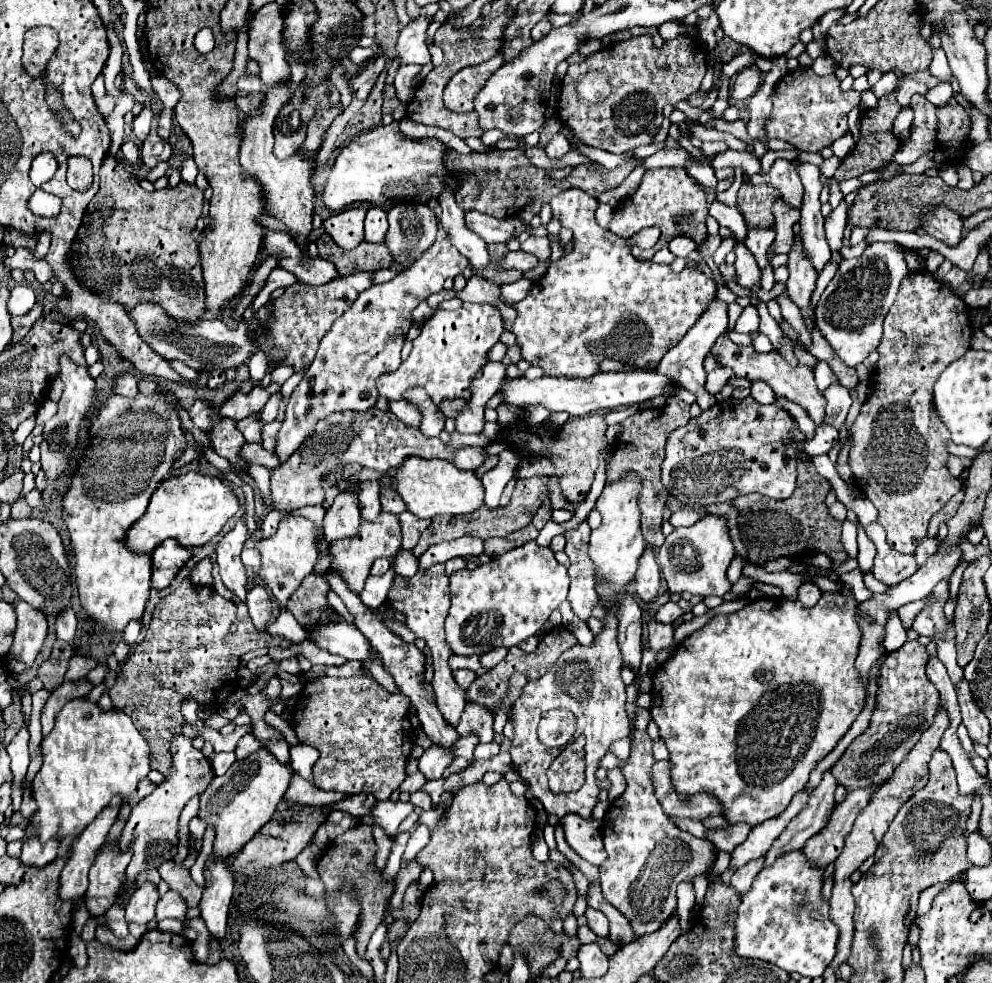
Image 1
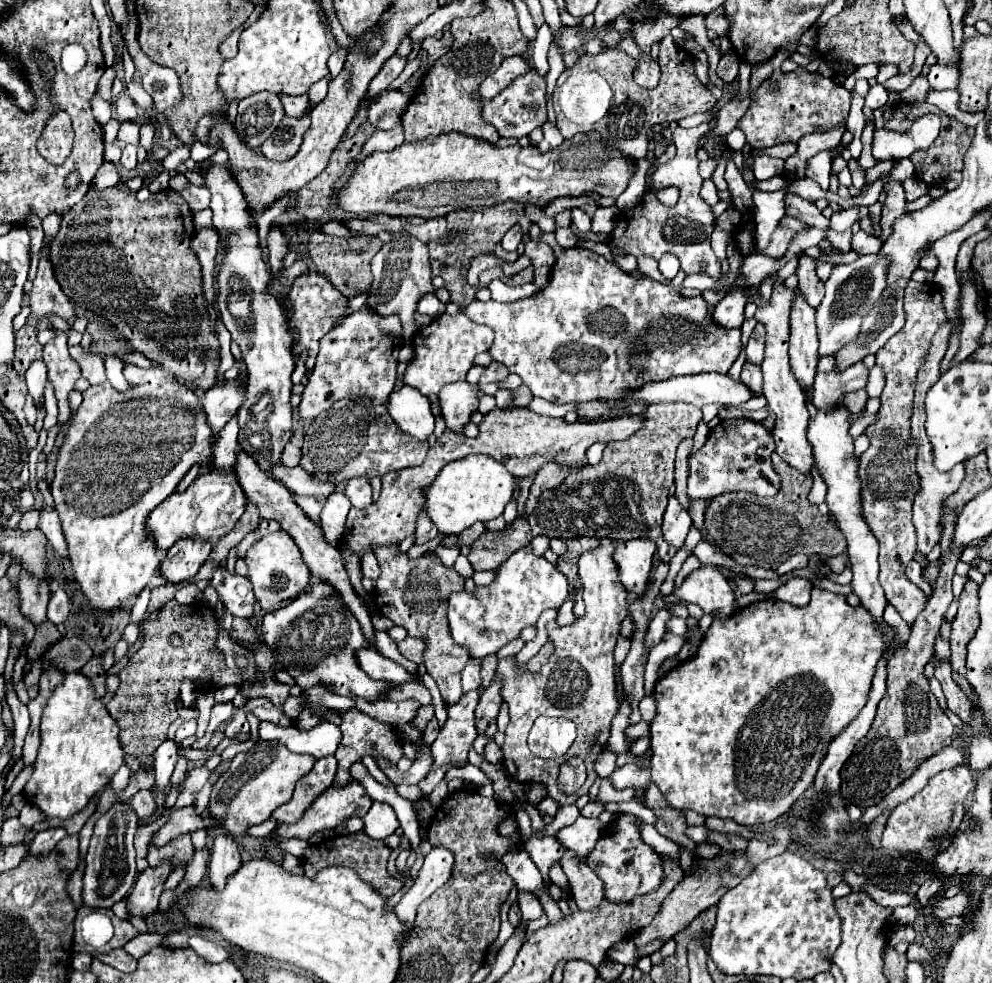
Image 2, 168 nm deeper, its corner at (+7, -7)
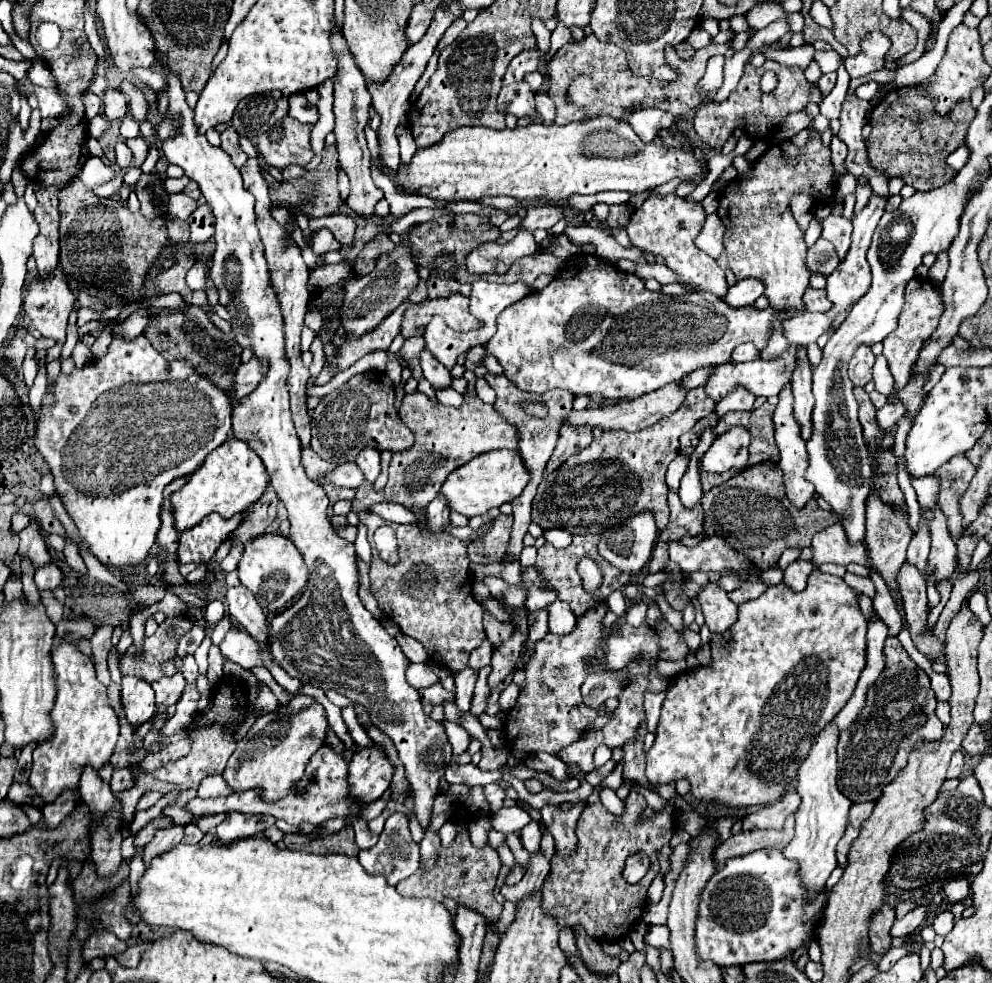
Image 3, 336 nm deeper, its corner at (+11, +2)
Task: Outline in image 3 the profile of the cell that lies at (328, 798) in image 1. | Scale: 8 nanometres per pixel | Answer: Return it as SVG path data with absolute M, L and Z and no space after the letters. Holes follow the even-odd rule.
M225 813L206 815L196 821L196 825L200 828L203 833L215 834L217 825L226 819Z

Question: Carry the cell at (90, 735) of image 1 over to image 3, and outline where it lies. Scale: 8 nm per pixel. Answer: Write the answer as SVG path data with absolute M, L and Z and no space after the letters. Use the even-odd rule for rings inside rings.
M61 643L53 651L53 669L55 669L55 707L49 717L53 721L53 735L47 741L41 741L33 751L33 767L29 775L29 785L37 795L49 803L55 801L65 789L75 789L79 777L87 765L101 769L113 755L117 737L119 737L119 717L107 701L105 685L95 677L93 661L77 651L71 643Z

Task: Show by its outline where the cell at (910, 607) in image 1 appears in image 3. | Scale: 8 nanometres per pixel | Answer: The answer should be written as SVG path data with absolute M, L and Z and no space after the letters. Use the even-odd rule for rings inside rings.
M815 569L809 575L807 587L801 593L795 593L791 589L785 589L785 585L771 585L761 597L745 601L739 605L739 619L731 627L731 633L713 633L711 637L711 663L701 665L691 671L683 671L675 675L669 681L667 697L663 701L661 719L657 725L655 743L647 753L647 779L651 785L667 785L675 783L679 779L687 779L691 785L691 795L699 801L717 801L727 807L753 807L753 805L767 805L779 801L783 793L789 789L791 781L795 781L795 773L799 771L799 765L803 763L803 757L811 751L813 739L825 729L827 723L833 721L833 717L843 709L843 705L851 699L851 693L855 691L855 681L859 679L859 673L863 671L867 655L867 639L865 639L865 615L861 613L855 591L845 585L841 577L825 575L819 569Z

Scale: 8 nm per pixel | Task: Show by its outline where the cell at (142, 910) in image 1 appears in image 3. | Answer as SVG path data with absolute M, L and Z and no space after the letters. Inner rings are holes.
M173 825L169 829L159 829L155 839L143 851L143 863L149 865L153 857L157 857L159 853L167 853L167 849L173 849L175 845L179 845L181 839L183 839L183 827L181 825Z

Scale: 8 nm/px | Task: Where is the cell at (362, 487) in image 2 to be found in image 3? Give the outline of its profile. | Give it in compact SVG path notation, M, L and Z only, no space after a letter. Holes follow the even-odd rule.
M363 449L355 461L359 465L359 469L363 469L363 475L365 475L365 481L367 483L373 483L379 475L379 451L377 449Z

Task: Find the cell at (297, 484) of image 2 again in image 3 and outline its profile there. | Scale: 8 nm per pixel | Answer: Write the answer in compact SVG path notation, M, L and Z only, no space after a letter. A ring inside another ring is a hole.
M355 463L337 465L333 471L321 475L323 483L329 483L333 487L359 487L363 483L363 473Z

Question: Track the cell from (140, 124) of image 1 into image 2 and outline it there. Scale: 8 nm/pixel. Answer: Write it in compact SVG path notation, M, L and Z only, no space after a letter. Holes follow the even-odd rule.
M127 144L127 146L123 148L121 164L123 164L123 168L127 168L127 170L135 170L135 166L137 166L137 148L135 148L135 146Z

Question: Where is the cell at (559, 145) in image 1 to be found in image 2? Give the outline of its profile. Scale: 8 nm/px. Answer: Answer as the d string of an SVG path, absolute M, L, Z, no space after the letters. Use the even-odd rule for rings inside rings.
M547 120L547 122L545 122L541 128L543 128L543 134L545 134L545 138L541 140L541 144L537 144L537 148L539 148L539 150L547 152L547 150L553 150L555 146L559 146L559 144L563 142L563 136L561 136L559 128L557 128L555 124L551 124L549 120Z

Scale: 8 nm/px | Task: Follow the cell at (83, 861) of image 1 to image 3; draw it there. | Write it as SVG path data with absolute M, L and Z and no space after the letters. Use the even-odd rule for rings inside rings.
M123 677L123 689L121 689L121 703L125 709L127 723L131 729L137 729L145 721L151 719L155 713L155 693L153 687L141 679Z

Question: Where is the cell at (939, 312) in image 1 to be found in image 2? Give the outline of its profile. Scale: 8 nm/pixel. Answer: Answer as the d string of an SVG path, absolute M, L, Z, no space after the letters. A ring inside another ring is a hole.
M911 280L905 290L905 316L907 322L903 326L903 332L893 338L887 346L883 346L883 350L879 350L877 354L877 366L883 368L887 384L881 394L881 410L877 414L877 420L865 430L871 440L871 446L861 454L859 480L863 486L863 518L881 546L879 582L885 590L887 602L895 606L903 620L913 624L919 612L925 608L927 600L923 598L923 592L905 574L905 568L913 560L917 548L915 526L911 522L911 502L919 486L919 476L915 472L917 444L909 436L909 418L913 410L913 388L919 362L923 362L923 354L927 354L931 336L947 320L941 288L933 282L919 284Z

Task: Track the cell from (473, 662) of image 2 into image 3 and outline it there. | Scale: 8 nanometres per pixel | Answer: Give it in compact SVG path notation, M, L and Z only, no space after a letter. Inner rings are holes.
M483 641L477 649L471 651L471 655L469 655L469 667L471 667L471 669L481 669L481 667L485 667L485 665L491 661L491 655L493 655L491 643L489 643L489 641Z

